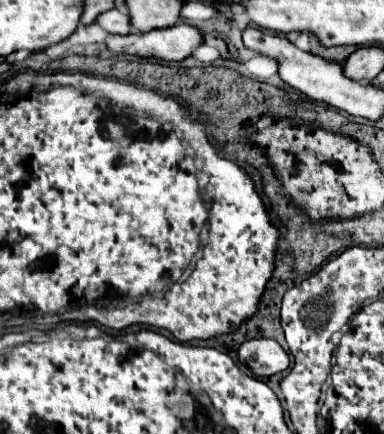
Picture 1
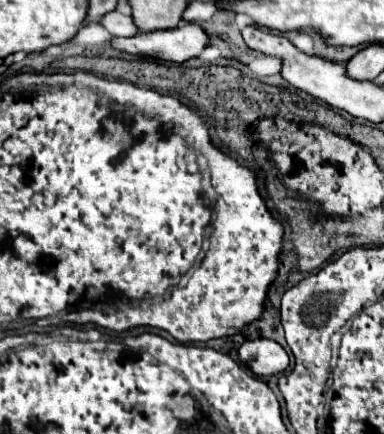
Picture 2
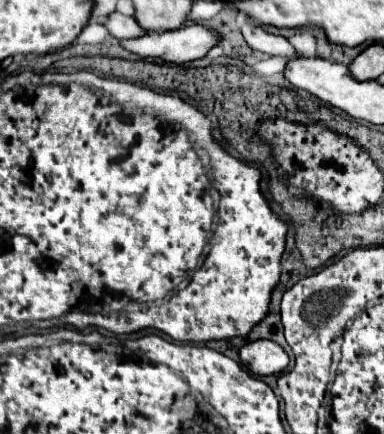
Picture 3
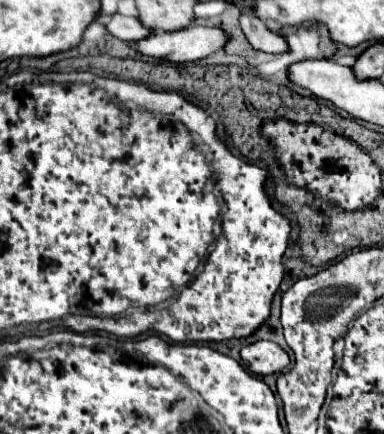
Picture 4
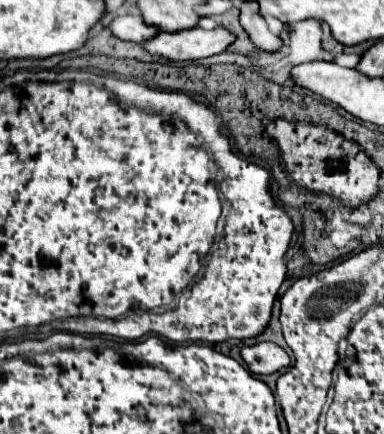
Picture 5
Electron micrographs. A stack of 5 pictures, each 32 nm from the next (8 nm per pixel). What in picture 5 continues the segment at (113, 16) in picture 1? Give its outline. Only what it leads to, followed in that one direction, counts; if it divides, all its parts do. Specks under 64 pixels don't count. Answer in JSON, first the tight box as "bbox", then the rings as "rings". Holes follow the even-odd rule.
{"bbox":[108,14,158,44],"rings":[[[140,14],[138,16],[118,16],[112,20],[112,24],[108,28],[120,40],[130,40],[130,42],[138,42],[138,44],[144,40],[150,40],[152,36],[158,34],[158,28],[144,24],[144,18]]]}

